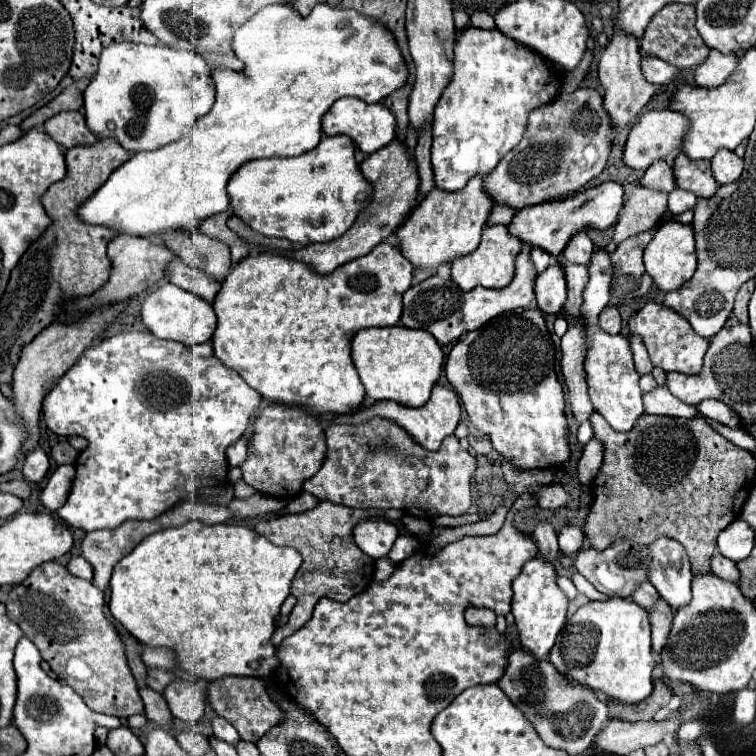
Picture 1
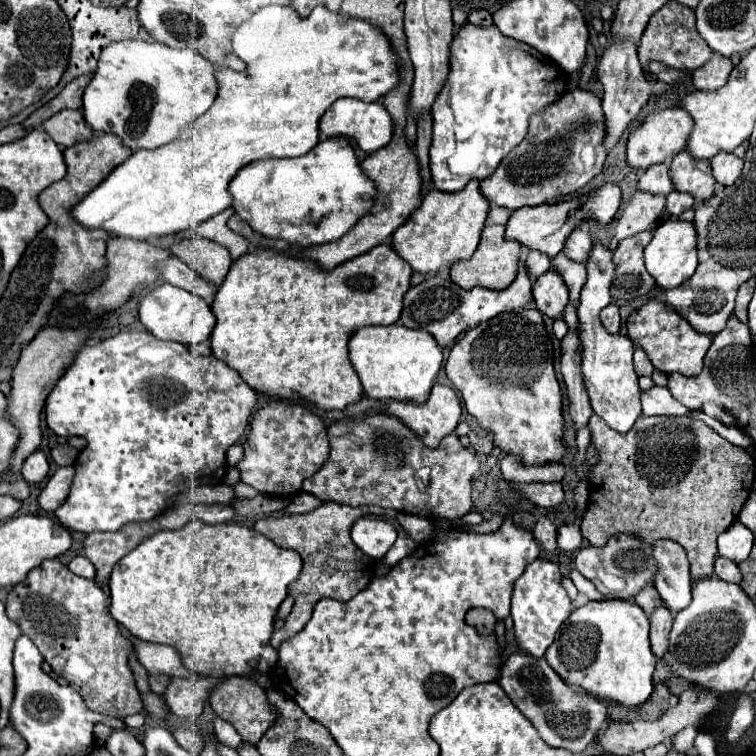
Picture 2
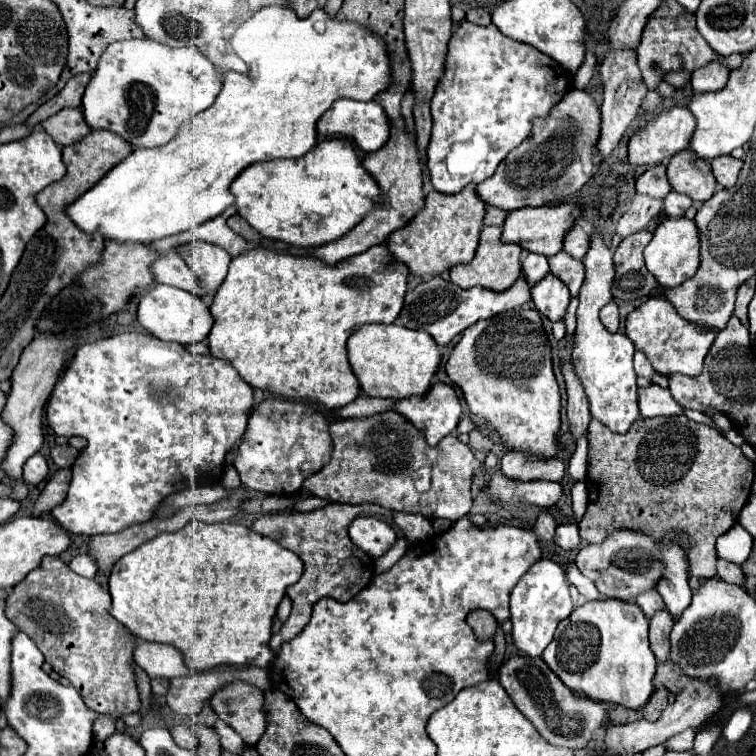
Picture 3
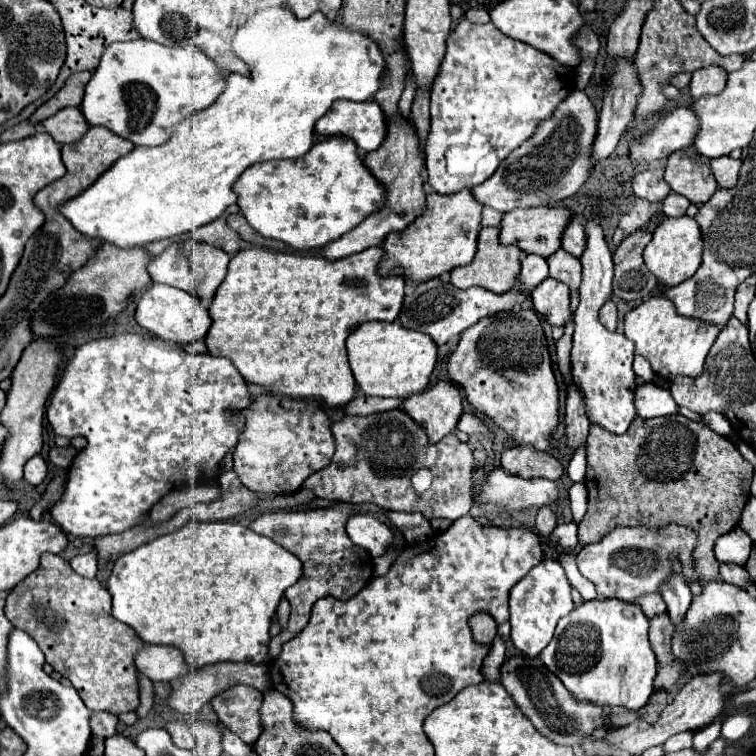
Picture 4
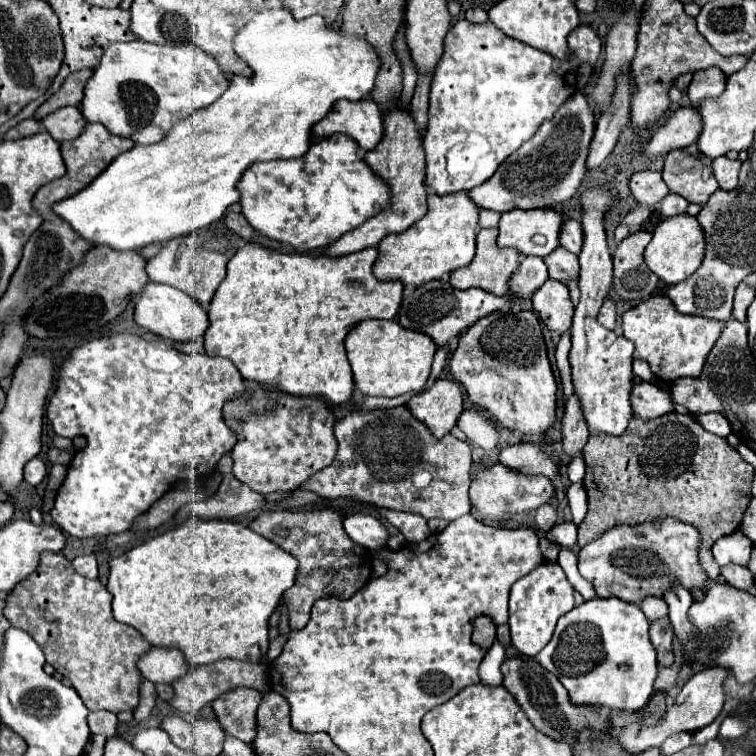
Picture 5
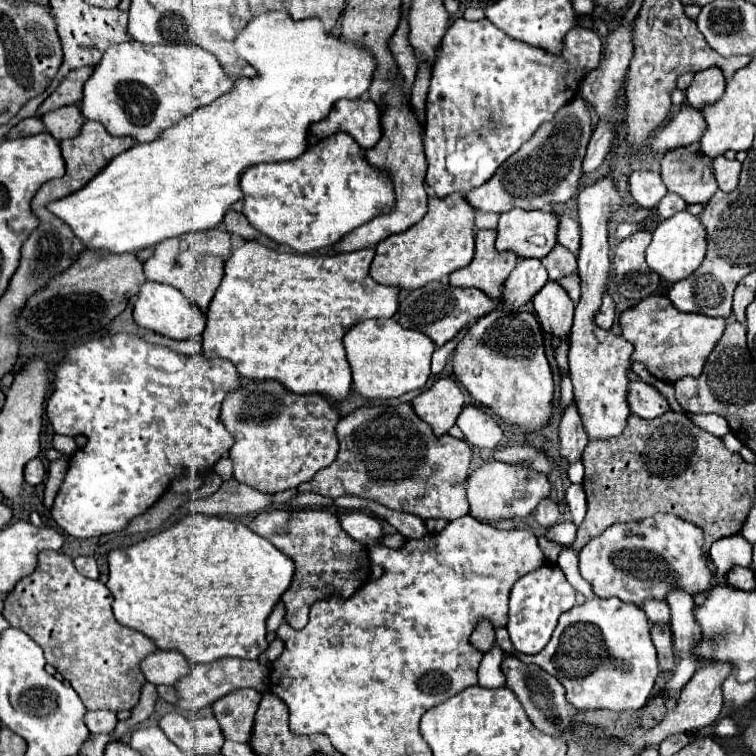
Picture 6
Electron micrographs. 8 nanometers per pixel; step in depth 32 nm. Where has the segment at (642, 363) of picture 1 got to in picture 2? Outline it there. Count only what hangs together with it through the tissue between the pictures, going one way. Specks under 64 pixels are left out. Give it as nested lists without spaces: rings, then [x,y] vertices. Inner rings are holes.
[[[638,346],[634,348],[634,368],[636,368],[636,374],[638,376],[652,376],[652,372],[654,372],[648,356]]]

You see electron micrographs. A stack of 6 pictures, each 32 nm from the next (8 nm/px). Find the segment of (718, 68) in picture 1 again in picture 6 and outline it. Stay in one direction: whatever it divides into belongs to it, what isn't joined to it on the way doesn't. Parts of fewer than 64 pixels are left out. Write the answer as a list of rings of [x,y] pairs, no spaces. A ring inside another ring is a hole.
[[[708,68],[694,76],[694,82],[686,90],[688,104],[696,110],[704,110],[708,104],[714,104],[724,94],[724,76],[718,68]]]

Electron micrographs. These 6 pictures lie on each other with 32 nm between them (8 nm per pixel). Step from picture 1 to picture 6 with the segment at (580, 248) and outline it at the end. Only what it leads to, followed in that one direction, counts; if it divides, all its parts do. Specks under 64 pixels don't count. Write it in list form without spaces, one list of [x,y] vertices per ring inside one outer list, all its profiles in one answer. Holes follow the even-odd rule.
[[[558,216],[558,244],[566,246],[570,252],[578,252],[580,246],[580,230],[578,222],[570,216]]]

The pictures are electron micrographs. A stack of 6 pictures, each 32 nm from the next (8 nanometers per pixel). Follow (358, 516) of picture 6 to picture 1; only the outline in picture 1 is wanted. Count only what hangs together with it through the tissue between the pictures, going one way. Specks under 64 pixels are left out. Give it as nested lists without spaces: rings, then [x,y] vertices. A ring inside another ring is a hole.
[[[362,520],[354,526],[352,534],[356,546],[370,558],[378,560],[390,552],[398,538],[398,528],[388,520]]]

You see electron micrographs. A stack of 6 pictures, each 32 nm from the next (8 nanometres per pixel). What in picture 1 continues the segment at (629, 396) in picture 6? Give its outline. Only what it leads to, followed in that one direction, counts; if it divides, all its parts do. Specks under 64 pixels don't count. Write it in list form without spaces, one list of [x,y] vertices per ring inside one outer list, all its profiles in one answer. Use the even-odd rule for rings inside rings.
[[[658,386],[642,396],[644,402],[644,414],[662,414],[662,416],[682,416],[682,418],[692,418],[698,414],[696,408],[686,406],[684,402],[678,402],[670,394],[666,386]]]

